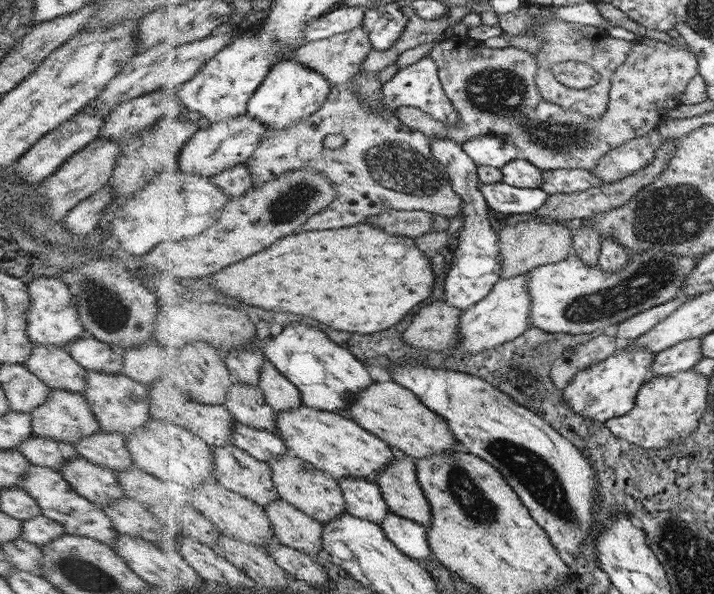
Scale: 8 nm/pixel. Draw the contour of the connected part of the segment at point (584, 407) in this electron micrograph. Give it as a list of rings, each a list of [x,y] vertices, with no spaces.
[[[627,345],[618,349],[606,360],[594,363],[578,372],[563,388],[561,392],[563,402],[576,414],[584,418],[593,418],[598,422],[605,422],[630,412],[635,406],[635,398],[640,388],[652,376],[650,370],[656,354],[654,350],[647,350],[647,346],[631,350]]]

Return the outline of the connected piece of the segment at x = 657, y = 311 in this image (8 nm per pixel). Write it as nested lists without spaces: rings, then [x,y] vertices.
[[[690,297],[676,298],[665,304],[660,304],[654,308],[643,310],[630,318],[626,318],[618,323],[617,338],[627,339],[631,341],[645,332],[648,332],[653,326],[656,326],[661,320],[664,320],[667,315],[672,314],[676,309],[680,308],[682,304],[690,302]]]

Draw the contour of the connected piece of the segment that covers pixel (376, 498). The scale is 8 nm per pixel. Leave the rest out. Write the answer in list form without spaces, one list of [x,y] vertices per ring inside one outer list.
[[[359,476],[340,478],[339,481],[348,502],[347,512],[383,526],[392,511],[378,482]]]

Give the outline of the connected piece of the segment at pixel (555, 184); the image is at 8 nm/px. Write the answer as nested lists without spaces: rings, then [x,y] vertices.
[[[581,169],[548,170],[543,172],[543,176],[545,177],[543,183],[540,184],[541,189],[550,195],[585,191],[604,184],[603,180],[592,172]]]

